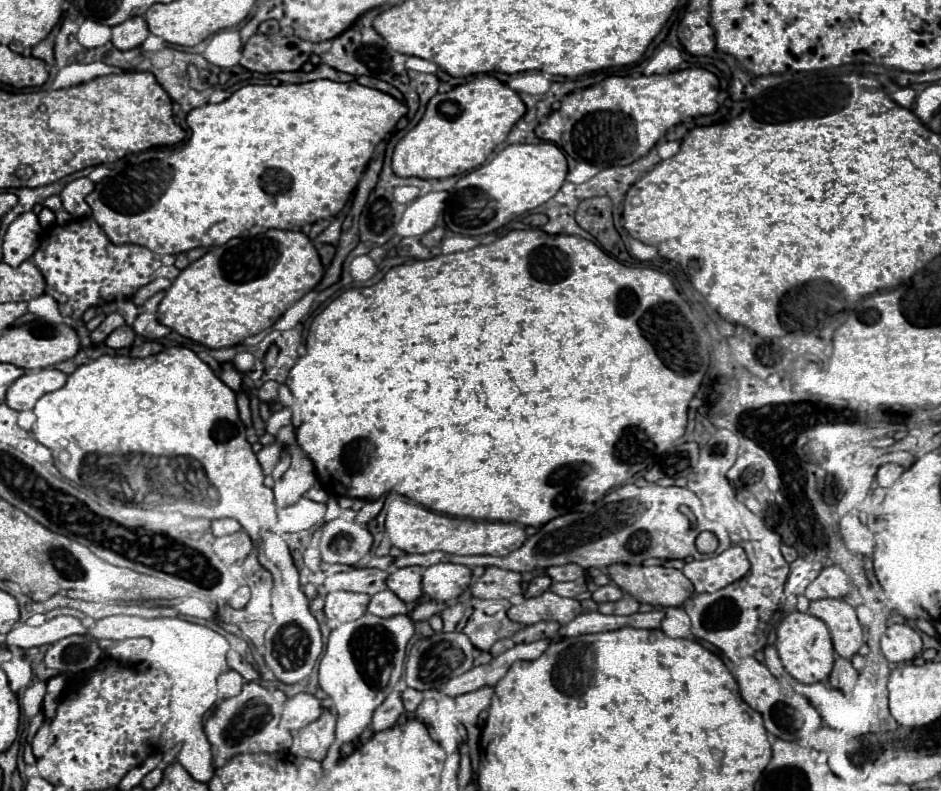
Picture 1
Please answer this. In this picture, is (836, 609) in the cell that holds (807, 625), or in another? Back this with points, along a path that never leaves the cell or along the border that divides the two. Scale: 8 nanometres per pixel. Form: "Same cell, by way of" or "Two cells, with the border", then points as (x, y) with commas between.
Two cells, with the border (807, 613), (819, 618), (828, 626), (836, 657)

